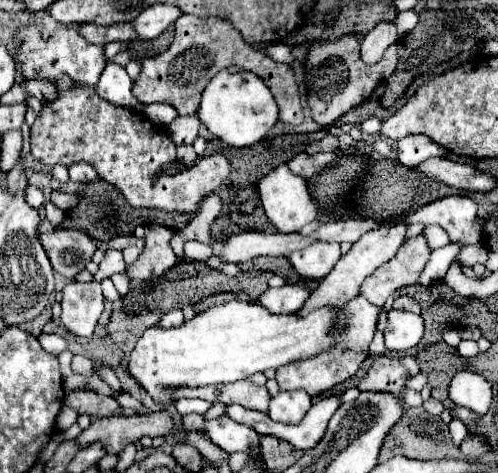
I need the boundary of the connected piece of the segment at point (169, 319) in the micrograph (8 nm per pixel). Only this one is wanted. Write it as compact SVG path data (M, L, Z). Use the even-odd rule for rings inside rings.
M178 308L178 310L172 310L172 312L164 314L162 320L160 320L160 326L180 326L180 322L184 322L184 314Z

